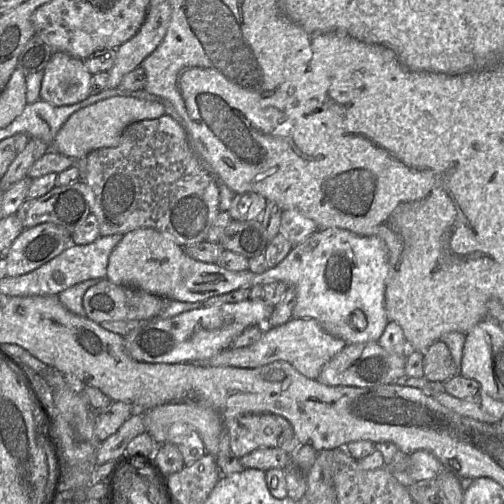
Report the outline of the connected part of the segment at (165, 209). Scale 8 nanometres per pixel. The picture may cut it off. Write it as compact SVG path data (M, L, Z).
M167 114L156 119L133 122L126 127L117 146L98 148L90 152L86 156L86 172L80 180L85 182L92 189L93 197L91 213L98 221L100 236L111 236L114 234L125 235L139 228L153 228L170 237L183 247L206 241L208 231L220 212L219 187L215 181L215 177L193 151L184 128Z

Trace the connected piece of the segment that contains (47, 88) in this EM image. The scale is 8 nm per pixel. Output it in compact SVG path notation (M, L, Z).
M53 52L43 70L40 99L54 106L73 105L87 99L92 94L92 74L86 69L83 60L66 52Z

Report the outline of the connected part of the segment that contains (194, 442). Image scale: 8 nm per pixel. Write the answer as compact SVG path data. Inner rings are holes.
M175 423L167 432L166 443L175 445L182 454L184 465L191 465L206 454L200 435L191 426Z

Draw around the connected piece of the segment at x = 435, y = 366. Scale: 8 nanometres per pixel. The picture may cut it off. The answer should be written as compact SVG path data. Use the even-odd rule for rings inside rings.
M441 340L431 344L424 353L423 372L428 381L445 382L459 373L448 346Z

